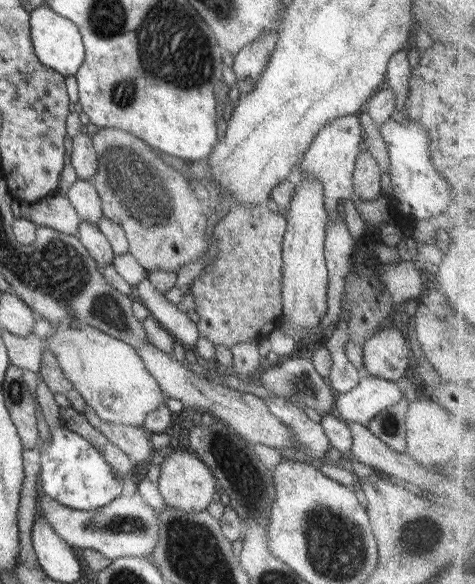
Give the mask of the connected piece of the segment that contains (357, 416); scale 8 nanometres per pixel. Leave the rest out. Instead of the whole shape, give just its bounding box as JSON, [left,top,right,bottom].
[333,376,403,427]

